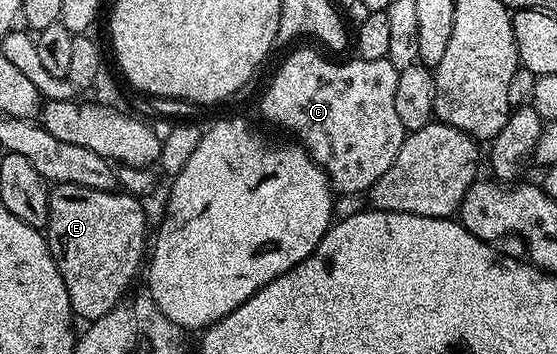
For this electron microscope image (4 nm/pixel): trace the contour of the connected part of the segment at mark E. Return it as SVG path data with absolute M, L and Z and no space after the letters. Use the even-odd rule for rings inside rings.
M57 183L50 192L50 219L46 221L44 227L44 237L46 239L46 247L50 250L52 260L56 264L56 268L60 272L60 276L64 280L64 288L68 288L68 300L70 308L75 319L82 320L86 318L87 323L95 322L100 316L104 316L108 312L112 312L114 306L119 305L123 301L122 298L126 294L126 289L130 286L130 281L138 274L138 269L143 269L144 259L148 254L148 234L146 238L146 214L142 211L142 206L137 197L129 192L121 192L118 194L114 190L93 190L92 188L84 188L76 184Z

